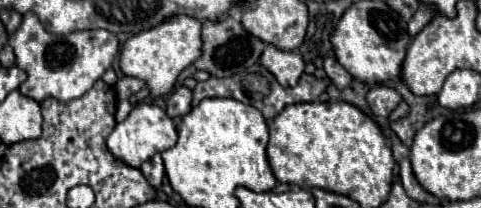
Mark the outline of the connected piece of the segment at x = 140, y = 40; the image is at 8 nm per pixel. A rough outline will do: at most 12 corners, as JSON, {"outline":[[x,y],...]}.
{"outline":[[173,16],[121,48],[151,98],[201,54],[201,22]]}

